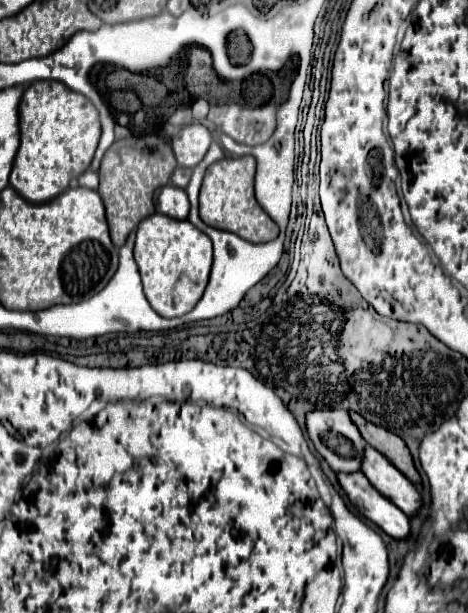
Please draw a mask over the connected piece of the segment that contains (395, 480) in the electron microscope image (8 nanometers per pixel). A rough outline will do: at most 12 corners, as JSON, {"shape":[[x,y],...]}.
{"shape":[[369,445],[363,473],[407,517],[421,509],[415,485]]}

